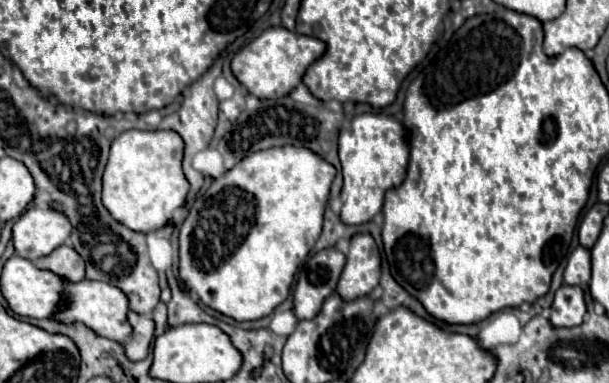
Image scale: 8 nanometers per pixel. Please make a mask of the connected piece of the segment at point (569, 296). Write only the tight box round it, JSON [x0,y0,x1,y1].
[551,283,585,327]

